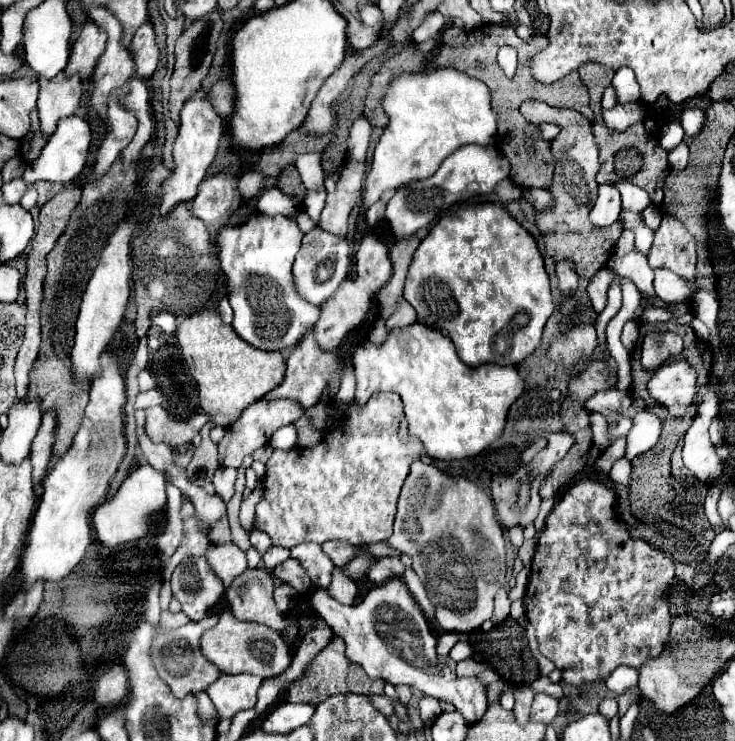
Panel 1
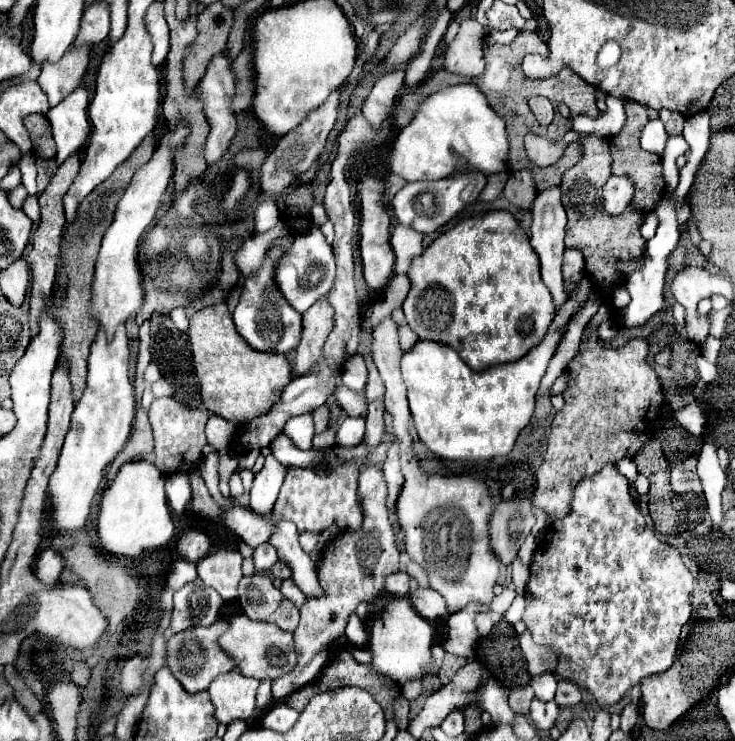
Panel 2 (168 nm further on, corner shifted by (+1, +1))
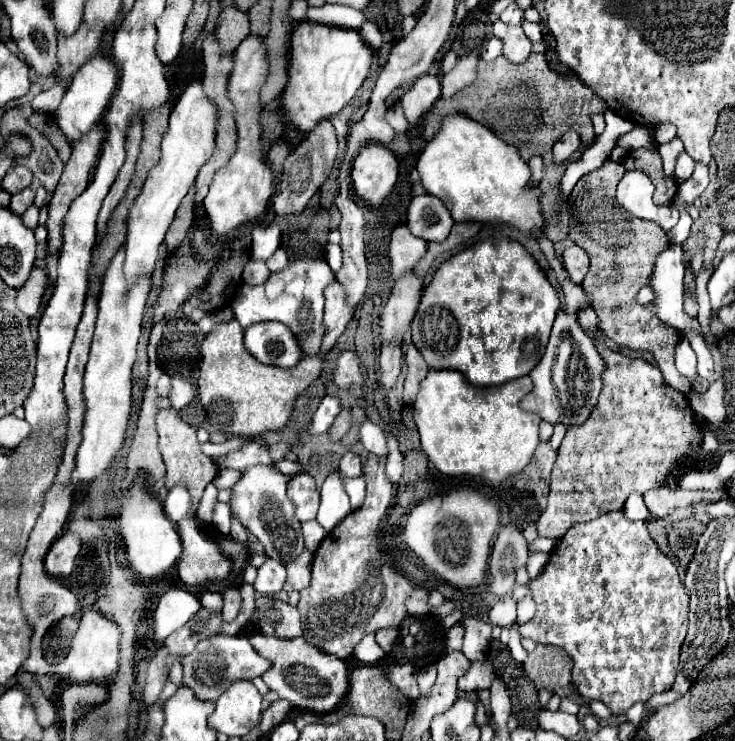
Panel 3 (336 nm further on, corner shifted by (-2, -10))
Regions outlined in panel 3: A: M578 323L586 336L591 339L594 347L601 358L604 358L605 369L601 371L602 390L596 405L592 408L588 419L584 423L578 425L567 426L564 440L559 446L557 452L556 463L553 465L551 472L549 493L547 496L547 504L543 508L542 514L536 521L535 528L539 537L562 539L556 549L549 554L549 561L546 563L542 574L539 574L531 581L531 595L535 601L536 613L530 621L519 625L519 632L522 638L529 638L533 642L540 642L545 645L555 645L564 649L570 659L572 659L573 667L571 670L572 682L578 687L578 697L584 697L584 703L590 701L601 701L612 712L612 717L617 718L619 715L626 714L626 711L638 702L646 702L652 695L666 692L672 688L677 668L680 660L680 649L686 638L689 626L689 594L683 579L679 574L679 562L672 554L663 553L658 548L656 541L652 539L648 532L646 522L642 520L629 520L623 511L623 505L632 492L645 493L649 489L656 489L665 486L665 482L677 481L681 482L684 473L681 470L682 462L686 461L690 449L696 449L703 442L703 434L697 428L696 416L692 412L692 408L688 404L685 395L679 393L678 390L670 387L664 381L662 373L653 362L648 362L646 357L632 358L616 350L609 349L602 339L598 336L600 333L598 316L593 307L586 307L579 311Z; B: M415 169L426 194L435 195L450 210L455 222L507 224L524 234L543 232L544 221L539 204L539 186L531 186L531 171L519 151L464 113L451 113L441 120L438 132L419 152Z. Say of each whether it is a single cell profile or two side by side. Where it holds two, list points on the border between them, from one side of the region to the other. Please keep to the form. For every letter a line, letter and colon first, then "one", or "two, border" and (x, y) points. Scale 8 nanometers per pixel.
A: two, border (622, 509), (601, 511), (590, 520), (576, 523), (562, 538)
B: one

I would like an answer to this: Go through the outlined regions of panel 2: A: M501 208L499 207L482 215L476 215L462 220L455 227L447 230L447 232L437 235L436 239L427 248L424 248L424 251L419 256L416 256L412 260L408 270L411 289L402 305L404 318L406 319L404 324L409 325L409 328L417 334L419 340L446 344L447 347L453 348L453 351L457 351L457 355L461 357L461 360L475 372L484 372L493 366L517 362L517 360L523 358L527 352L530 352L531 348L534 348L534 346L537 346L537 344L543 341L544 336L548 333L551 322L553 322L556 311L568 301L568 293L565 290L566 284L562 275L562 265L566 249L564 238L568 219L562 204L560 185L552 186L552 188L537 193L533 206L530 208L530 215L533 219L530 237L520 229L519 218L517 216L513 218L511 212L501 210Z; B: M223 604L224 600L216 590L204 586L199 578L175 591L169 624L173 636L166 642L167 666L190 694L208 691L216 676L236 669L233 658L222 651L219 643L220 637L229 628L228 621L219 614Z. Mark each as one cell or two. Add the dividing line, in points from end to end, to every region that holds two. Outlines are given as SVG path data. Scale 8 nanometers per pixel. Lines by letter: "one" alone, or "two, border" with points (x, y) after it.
A: two, border (530, 237), (530, 245), (539, 261), (541, 279), (548, 287), (553, 305), (557, 309)
B: two, border (220, 618), (207, 626), (188, 627), (173, 635)

